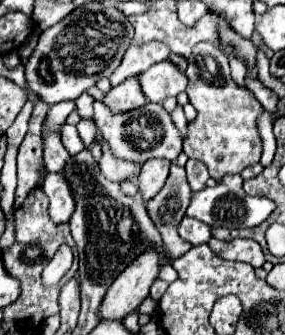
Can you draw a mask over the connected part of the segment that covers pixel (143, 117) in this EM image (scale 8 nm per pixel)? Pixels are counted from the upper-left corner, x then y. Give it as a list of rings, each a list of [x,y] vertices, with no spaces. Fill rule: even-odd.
[[[95,100],[94,121],[98,123],[98,129],[102,131],[104,139],[110,143],[112,153],[116,157],[122,157],[128,161],[152,159],[152,157],[172,157],[172,161],[176,161],[176,157],[182,153],[182,135],[176,129],[174,121],[170,119],[170,113],[166,113],[162,105],[148,103],[130,113],[112,115],[104,103]]]

